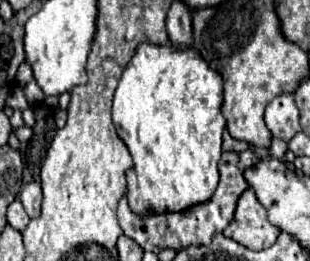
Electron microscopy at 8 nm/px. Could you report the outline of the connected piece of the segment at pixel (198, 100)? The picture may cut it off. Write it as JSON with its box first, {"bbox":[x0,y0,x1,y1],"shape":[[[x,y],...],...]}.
{"bbox":[113,42,225,212],"shape":[[[143,42],[137,46],[133,58],[123,70],[123,76],[119,78],[113,98],[115,128],[133,158],[133,166],[127,172],[127,196],[133,212],[181,212],[193,204],[207,202],[213,196],[219,182],[217,162],[221,158],[221,134],[225,128],[221,102],[221,74],[209,68],[207,60],[203,60],[193,46],[183,50],[175,48],[173,44],[159,46],[153,42]]]}

